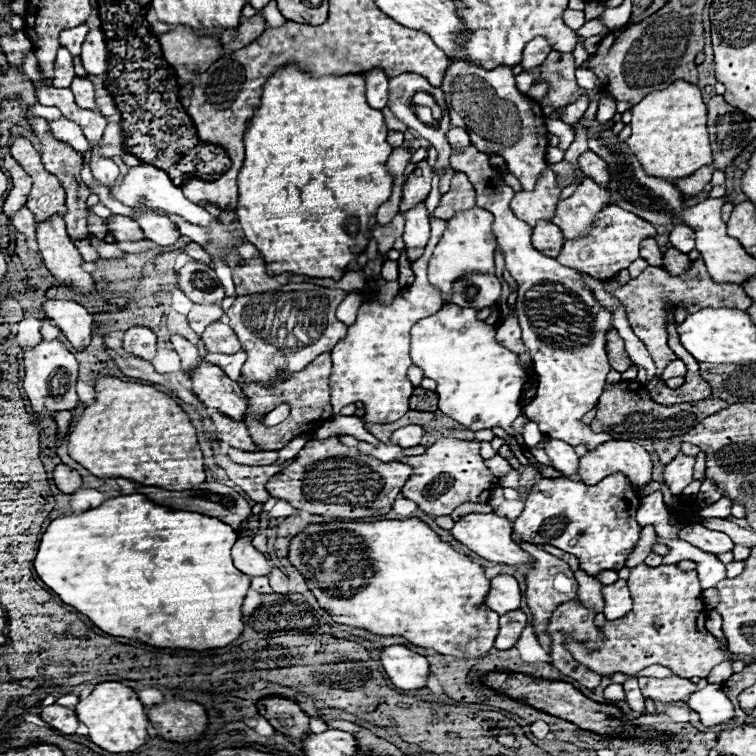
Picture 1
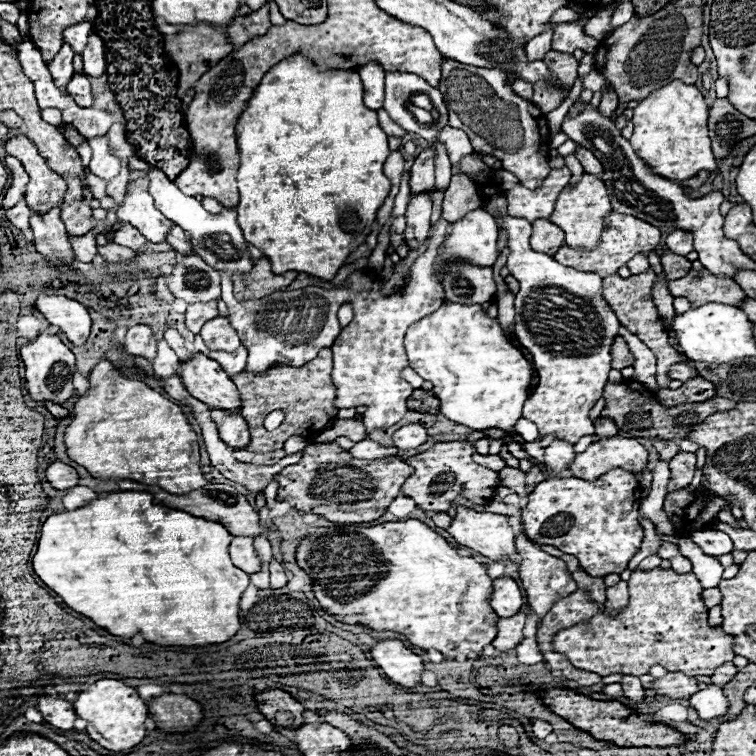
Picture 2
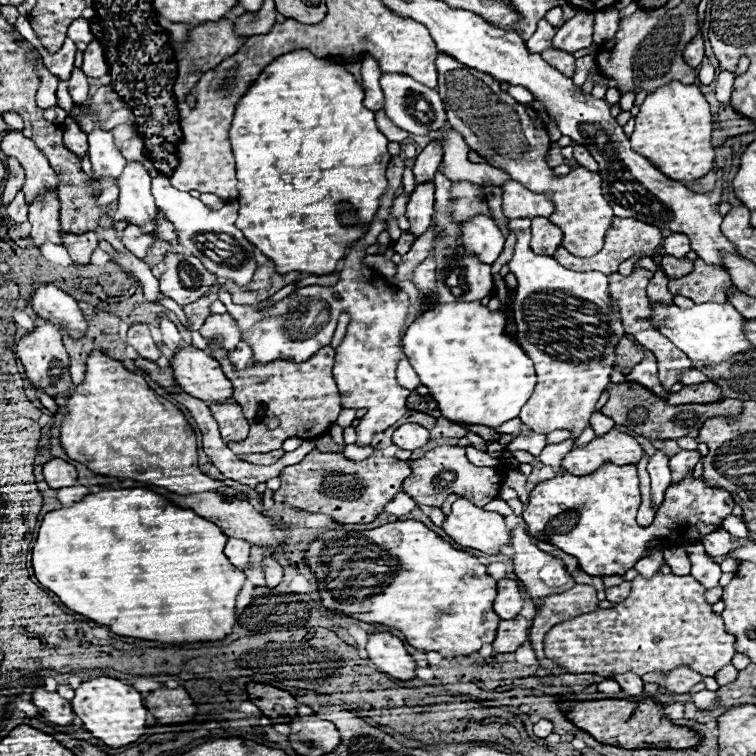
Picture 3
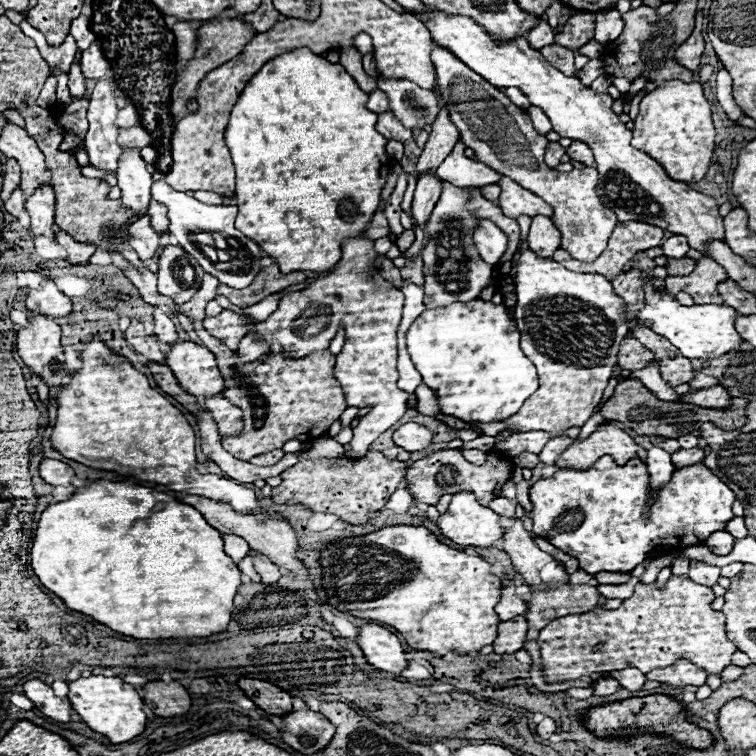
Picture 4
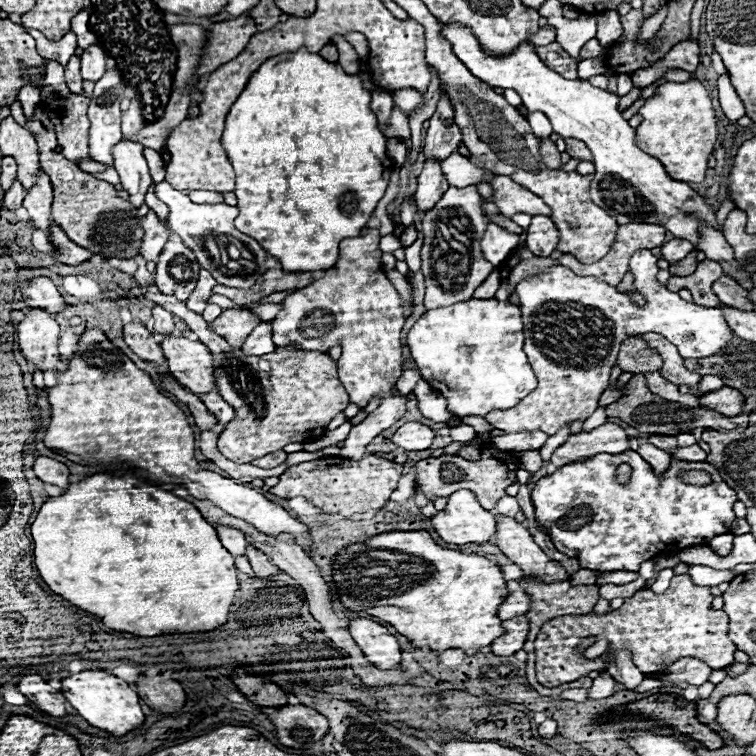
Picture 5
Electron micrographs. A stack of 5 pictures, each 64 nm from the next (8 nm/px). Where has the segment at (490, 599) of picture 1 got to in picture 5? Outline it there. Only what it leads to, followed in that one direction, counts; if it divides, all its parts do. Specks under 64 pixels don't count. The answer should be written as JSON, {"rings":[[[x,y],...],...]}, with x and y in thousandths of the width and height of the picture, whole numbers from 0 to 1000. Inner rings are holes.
{"rings":[[[675,767],[669,775],[675,778],[675,788],[669,788],[669,794],[659,802],[659,817],[661,820],[675,820],[675,817],[690,815],[701,807],[701,791],[688,778],[688,772],[683,767]]]}

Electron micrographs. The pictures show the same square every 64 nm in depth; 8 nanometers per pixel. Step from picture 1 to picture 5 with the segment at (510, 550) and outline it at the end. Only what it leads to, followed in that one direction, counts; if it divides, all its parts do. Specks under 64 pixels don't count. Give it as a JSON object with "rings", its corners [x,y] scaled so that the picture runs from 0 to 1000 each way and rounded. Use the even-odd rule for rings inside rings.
{"rings":[[[622,648],[601,651],[593,669],[569,690],[587,717],[606,722],[646,720],[656,709],[656,683],[640,675]]]}

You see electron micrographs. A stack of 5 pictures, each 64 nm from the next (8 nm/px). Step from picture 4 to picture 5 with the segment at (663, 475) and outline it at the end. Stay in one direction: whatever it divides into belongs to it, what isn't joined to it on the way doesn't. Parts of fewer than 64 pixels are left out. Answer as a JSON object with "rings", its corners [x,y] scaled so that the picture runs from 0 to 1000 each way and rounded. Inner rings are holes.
{"rings":[[[857,585],[844,593],[844,601],[865,619],[865,624],[870,624],[870,630],[876,630],[881,624],[881,619],[886,619],[886,601]]]}

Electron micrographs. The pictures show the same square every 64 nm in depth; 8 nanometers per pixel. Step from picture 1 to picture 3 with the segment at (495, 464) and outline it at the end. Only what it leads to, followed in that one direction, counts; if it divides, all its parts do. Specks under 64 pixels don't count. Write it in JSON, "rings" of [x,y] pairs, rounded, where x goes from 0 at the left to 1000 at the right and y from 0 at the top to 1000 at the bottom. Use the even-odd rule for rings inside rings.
{"rings":[[[624,590],[616,593],[616,601],[619,601],[619,608],[622,608],[624,614],[630,614],[630,616],[653,616],[653,614],[664,614],[659,606],[651,606],[651,603],[646,603],[643,598],[635,598],[635,595],[624,593]]]}

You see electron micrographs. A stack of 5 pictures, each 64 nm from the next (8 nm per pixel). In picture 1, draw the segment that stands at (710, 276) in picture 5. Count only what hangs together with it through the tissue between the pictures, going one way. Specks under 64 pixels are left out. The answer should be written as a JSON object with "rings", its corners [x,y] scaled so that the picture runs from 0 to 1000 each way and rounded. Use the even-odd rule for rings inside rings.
{"rings":[[[923,341],[913,349],[913,354],[899,362],[899,365],[889,365],[884,357],[878,354],[868,354],[868,352],[857,352],[844,368],[833,370],[831,376],[820,378],[815,373],[815,368],[810,370],[802,370],[799,373],[802,378],[802,386],[812,389],[825,405],[828,405],[828,413],[831,413],[831,426],[839,437],[839,442],[854,455],[870,492],[868,497],[873,500],[876,489],[889,479],[894,476],[894,468],[886,463],[884,458],[884,407],[892,413],[897,407],[897,402],[902,402],[907,407],[907,413],[923,413],[923,407],[934,407],[934,405],[942,405],[942,407],[974,407],[979,410],[987,410],[996,397],[992,397],[987,392],[987,386],[981,378],[975,376],[944,376],[934,360],[934,352],[931,352],[931,344]]]}

